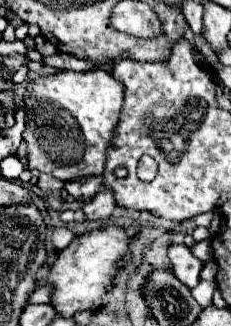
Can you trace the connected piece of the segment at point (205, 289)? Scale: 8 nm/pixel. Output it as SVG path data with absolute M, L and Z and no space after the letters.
M201 280L193 290L193 298L213 298L213 292L215 292L215 286L207 280Z

